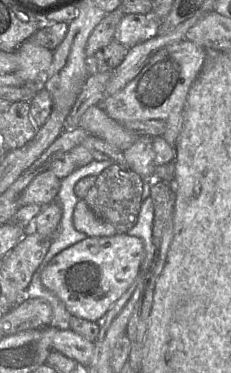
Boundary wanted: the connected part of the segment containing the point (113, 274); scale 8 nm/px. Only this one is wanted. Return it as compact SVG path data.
M124 233L87 237L57 254L41 271L40 278L43 286L62 300L70 315L98 322L139 275L144 257L143 241L138 237Z

